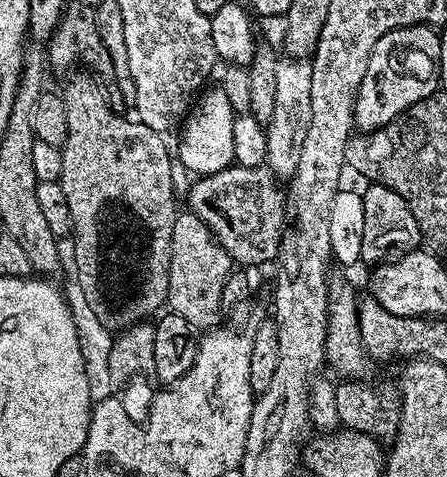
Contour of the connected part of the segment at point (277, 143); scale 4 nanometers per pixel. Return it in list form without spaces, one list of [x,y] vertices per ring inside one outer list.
[[[306,54],[277,58],[274,73],[274,117],[266,125],[268,139],[267,166],[280,177],[291,177],[302,161],[302,145],[310,129],[310,77],[312,60]]]

